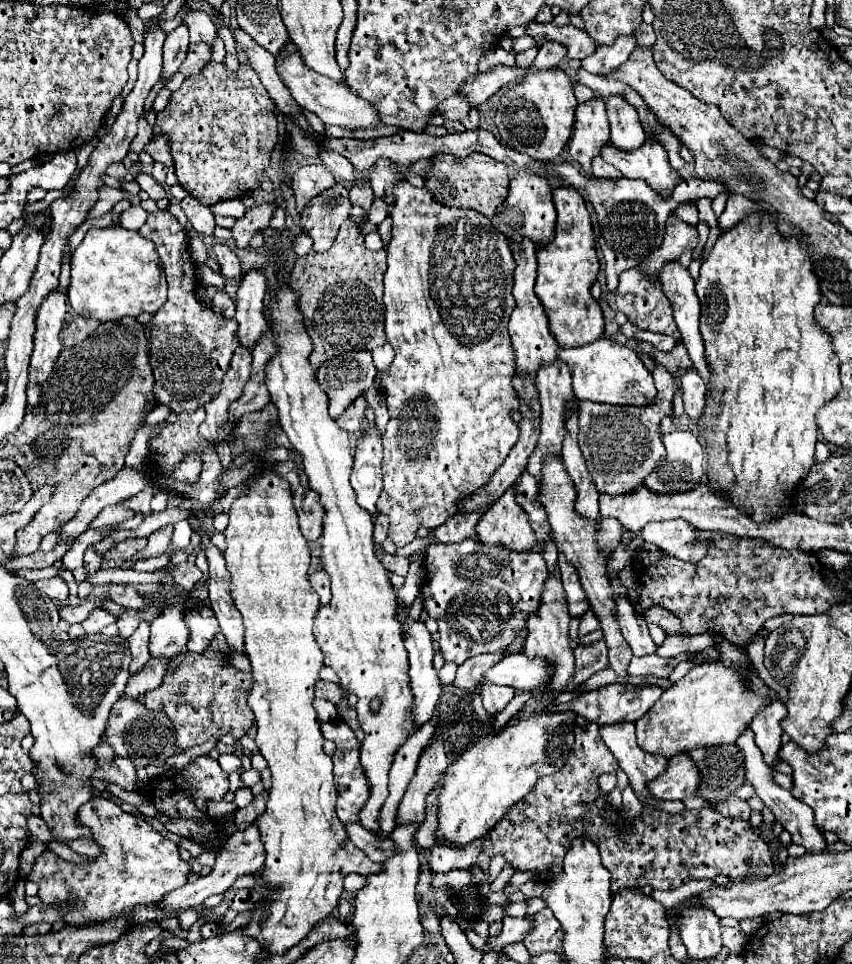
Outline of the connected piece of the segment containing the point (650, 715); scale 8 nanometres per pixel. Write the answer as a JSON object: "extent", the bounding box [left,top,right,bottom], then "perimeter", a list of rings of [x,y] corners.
{"extent":[636,662,770,758],"perimeter":[[[722,662],[694,666],[682,680],[664,690],[660,700],[646,712],[646,716],[636,720],[640,748],[668,758],[698,746],[736,742],[748,728],[750,720],[770,704],[770,698],[754,694],[746,686],[746,672],[742,672],[738,666],[724,666]]]}

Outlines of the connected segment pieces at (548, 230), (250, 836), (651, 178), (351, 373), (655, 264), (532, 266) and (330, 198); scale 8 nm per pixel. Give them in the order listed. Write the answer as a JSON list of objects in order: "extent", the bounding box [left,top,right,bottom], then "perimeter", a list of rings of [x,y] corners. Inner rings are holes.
[{"extent":[492,170,556,244],"perimeter":[[[532,170],[516,172],[510,180],[508,198],[504,200],[502,208],[498,208],[496,216],[492,218],[494,228],[510,236],[510,240],[514,242],[530,238],[534,244],[548,244],[554,236],[554,222],[556,222],[556,210],[552,204],[552,188],[548,180]]]},{"extent":[162,824,264,914],"perimeter":[[[252,824],[246,832],[234,832],[230,838],[226,838],[226,842],[220,846],[220,850],[216,852],[216,864],[214,870],[208,876],[200,876],[196,882],[186,882],[182,888],[176,888],[174,892],[170,892],[166,896],[166,900],[162,900],[166,904],[166,908],[170,908],[170,914],[178,914],[178,910],[186,910],[186,908],[196,908],[200,906],[210,894],[222,894],[226,892],[240,876],[244,874],[256,874],[262,864],[264,864],[264,848],[260,842],[260,832],[256,828],[256,824]]]},{"extent":[602,142,682,198],"perimeter":[[[646,142],[638,152],[614,152],[614,146],[602,152],[602,158],[624,172],[626,178],[640,178],[660,194],[668,198],[682,176],[670,166],[668,154],[660,142]]]},{"extent":[318,352,376,418],"perimeter":[[[346,352],[318,368],[318,382],[330,398],[330,416],[338,418],[364,388],[372,386],[376,368],[370,352]]]},{"extent":[640,214,698,280],"perimeter":[[[674,214],[668,218],[666,222],[666,236],[662,246],[658,248],[658,252],[654,252],[648,260],[644,260],[640,264],[642,270],[646,270],[646,274],[654,280],[658,280],[658,268],[662,268],[662,264],[676,260],[684,250],[694,250],[698,244],[698,232],[696,228],[680,222]]]},{"extent":[508,240,558,378],"perimeter":[[[524,240],[520,244],[510,244],[510,250],[512,250],[512,256],[516,262],[514,288],[512,288],[516,306],[514,306],[510,322],[508,322],[508,332],[512,338],[512,348],[516,352],[518,374],[526,372],[530,378],[534,378],[534,372],[538,372],[538,368],[542,364],[550,364],[550,360],[554,360],[558,344],[548,330],[548,318],[544,314],[542,302],[534,294],[534,282],[536,282],[536,248],[534,248],[534,244],[530,240]]]},{"extent":[302,184,350,252],"perimeter":[[[334,184],[306,204],[302,210],[302,226],[314,240],[316,252],[328,250],[334,244],[338,228],[348,218],[350,208],[348,190],[342,184]]]}]

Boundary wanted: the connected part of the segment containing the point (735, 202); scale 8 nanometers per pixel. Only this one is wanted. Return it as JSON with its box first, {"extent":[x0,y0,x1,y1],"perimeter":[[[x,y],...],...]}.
{"extent":[718,194,762,234],"perimeter":[[[730,194],[728,202],[726,202],[726,210],[724,214],[718,218],[718,230],[720,234],[724,234],[726,230],[734,228],[736,224],[744,222],[750,214],[762,214],[762,208],[758,208],[752,200],[748,200],[746,196],[738,196],[738,194]]]}

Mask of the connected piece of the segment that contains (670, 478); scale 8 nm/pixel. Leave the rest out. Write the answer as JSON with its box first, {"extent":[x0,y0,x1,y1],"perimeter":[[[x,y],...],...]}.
{"extent":[644,432,704,494],"perimeter":[[[670,432],[662,436],[662,442],[666,446],[666,458],[662,460],[662,464],[658,464],[652,474],[648,474],[644,478],[644,486],[652,492],[658,494],[666,494],[666,492],[688,492],[692,490],[702,474],[704,474],[704,452],[702,452],[702,444],[698,442],[698,438],[692,432]]]}

